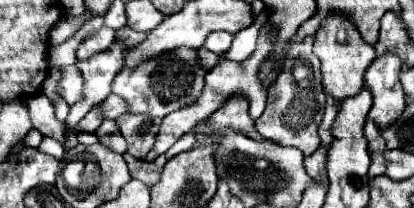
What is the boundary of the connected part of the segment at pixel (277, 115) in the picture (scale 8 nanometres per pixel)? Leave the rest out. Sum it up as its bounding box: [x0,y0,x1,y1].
[255,37,325,155]

